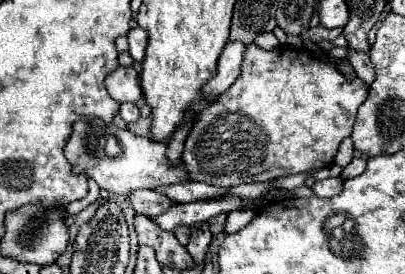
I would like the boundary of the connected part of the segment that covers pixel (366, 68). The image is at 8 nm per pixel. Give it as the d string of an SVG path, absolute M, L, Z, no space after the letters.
M349 50L349 62L355 68L355 74L359 80L363 80L365 84L371 84L375 80L375 68L373 68L369 56L365 56L365 52Z

